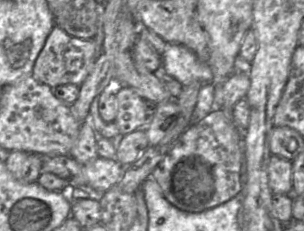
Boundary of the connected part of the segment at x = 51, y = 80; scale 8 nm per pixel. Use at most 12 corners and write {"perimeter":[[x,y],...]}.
{"perimeter":[[55,25],[32,77],[51,88],[81,86],[93,68],[93,39]]}

